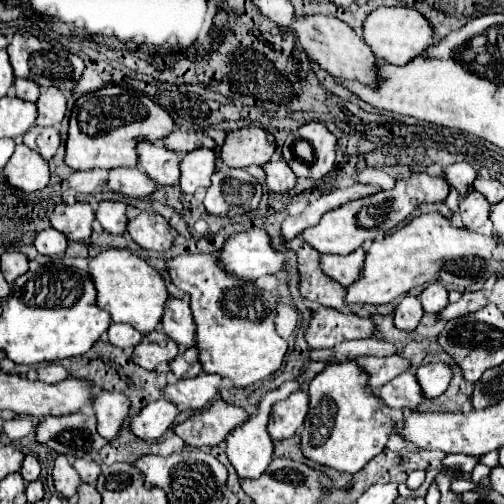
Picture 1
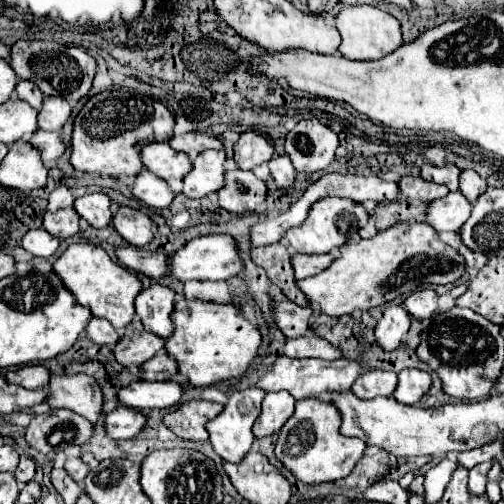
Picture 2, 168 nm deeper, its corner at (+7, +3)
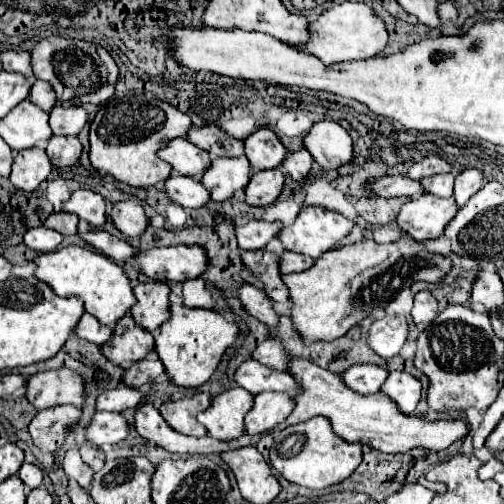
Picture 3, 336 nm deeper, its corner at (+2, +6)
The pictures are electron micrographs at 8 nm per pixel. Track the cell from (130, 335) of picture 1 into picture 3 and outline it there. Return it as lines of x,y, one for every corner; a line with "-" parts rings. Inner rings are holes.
84,314
80,318
80,322
76,324
74,332
80,336
80,338
86,338
88,342
94,342
94,344
104,344
108,338
112,338
112,328
110,326
102,326
94,316
90,314

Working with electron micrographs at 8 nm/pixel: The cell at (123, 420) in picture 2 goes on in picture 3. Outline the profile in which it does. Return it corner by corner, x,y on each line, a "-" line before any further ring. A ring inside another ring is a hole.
96,412
86,428
86,440
102,446
116,444
128,436
128,422
118,412

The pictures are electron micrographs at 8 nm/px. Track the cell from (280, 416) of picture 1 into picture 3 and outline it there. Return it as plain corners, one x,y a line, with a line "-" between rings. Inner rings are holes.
262,392
254,396
254,406
246,414
246,434
262,434
282,424
294,408
294,400
288,394

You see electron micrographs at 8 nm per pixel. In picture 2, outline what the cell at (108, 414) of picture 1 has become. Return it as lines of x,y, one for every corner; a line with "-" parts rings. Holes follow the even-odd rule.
51,375
47,403
51,409
71,409
89,423
97,423
103,413
103,393
89,375

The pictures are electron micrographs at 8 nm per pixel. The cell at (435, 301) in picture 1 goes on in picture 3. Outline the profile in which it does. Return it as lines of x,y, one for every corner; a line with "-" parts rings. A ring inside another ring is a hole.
422,290
414,296
414,308
412,308
412,320
416,324
424,322
432,322
438,314
438,302
434,300
434,296
428,290

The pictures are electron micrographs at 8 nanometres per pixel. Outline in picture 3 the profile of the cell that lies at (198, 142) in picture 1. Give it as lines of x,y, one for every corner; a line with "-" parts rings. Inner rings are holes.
204,126
204,128
192,128
188,132
188,140
196,144
198,148
206,150
212,158
218,156
244,156
244,142
226,134
220,126

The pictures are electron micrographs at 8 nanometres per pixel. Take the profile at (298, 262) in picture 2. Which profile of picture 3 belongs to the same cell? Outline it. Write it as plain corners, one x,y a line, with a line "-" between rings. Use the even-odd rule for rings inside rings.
282,252
280,256
280,270
282,274
290,274
290,272
302,272
306,268
310,268
314,264
314,260
310,256
304,254
296,254
296,252

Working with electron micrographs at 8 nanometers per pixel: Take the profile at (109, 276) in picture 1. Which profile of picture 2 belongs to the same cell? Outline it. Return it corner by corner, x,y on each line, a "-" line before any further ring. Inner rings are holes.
75,243
69,245
67,251
53,263
55,273
61,277
65,287
77,297
83,307
93,311
93,317
107,319
117,331
123,331
129,321
135,317
135,297
141,293
143,283
137,273
125,269
119,261
109,257
103,247
89,245
89,243

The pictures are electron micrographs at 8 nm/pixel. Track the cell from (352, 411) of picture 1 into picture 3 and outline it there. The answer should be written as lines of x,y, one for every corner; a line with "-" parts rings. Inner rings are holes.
316,416
310,422
290,426
274,436
270,448
270,464
292,484
306,486
312,490
322,490
344,482
362,462
362,444
350,444
334,434
326,418

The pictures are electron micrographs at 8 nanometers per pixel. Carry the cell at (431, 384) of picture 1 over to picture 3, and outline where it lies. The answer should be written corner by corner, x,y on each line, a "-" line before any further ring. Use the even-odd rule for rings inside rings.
390,372
380,392
390,396
390,400
398,406
398,410
402,410
402,414
412,414
416,404
420,402
422,384
408,372

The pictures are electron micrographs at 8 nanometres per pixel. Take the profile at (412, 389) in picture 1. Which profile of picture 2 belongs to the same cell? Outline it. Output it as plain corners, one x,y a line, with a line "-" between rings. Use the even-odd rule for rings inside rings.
373,369
373,371
361,375
353,383
351,389
359,399
373,399
373,397
379,397
379,395
391,397
395,387
397,387
397,373

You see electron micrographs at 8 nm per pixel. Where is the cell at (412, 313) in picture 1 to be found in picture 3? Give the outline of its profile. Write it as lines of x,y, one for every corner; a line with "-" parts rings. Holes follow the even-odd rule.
384,316
372,322
368,330
368,344
378,356
392,358
404,346
406,336
408,336
408,324
404,316

